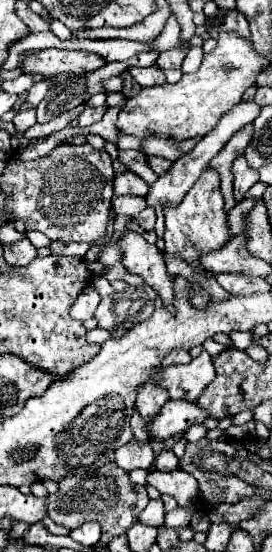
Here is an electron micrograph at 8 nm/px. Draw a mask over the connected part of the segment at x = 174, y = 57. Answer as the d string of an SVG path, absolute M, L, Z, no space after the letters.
M175 47L175 49L167 49L159 55L157 59L157 67L159 69L181 69L181 63L185 59L187 51L183 47Z

